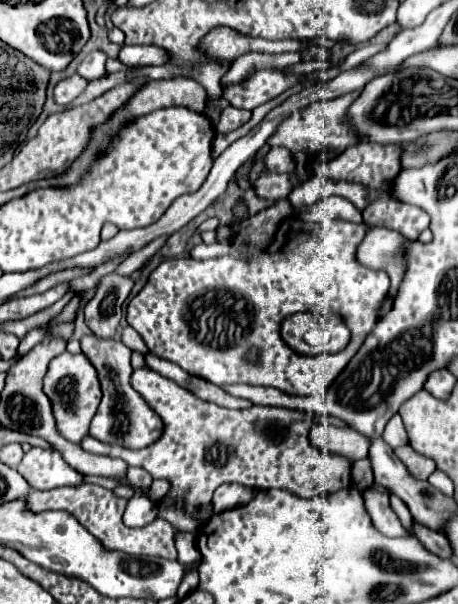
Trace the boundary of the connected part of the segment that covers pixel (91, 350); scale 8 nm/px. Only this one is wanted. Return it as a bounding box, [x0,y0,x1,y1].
[81,335,163,449]

